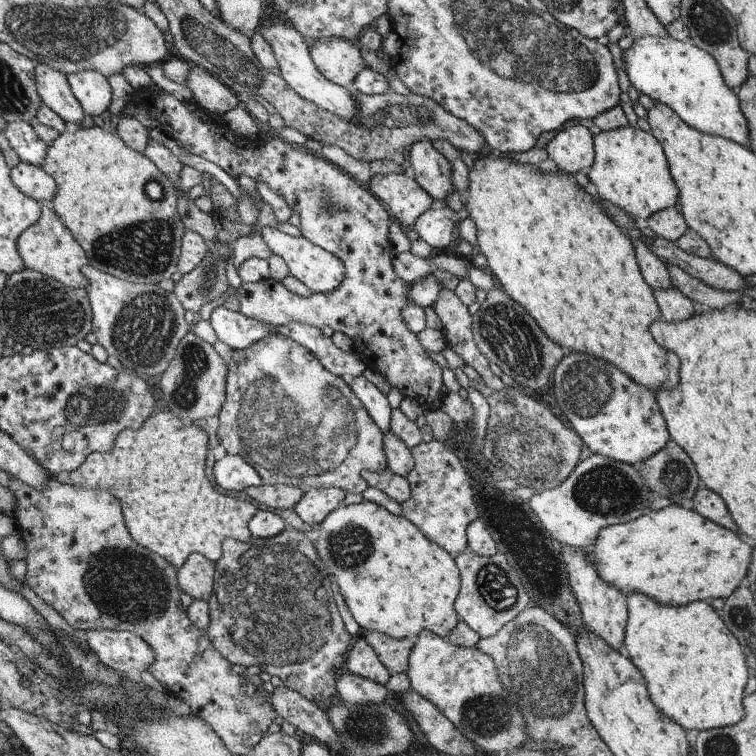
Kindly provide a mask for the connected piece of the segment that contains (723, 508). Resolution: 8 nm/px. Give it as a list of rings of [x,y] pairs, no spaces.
[[[708,487],[697,489],[693,496],[692,504],[694,504],[693,509],[700,516],[704,516],[704,518],[708,518],[708,520],[712,520],[716,524],[722,524],[722,526],[726,526],[732,532],[739,533],[739,528],[732,520],[726,503],[718,496],[717,492],[710,490]]]

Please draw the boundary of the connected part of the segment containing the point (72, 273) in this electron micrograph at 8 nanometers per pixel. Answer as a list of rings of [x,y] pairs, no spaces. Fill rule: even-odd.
[[[41,208],[41,218],[21,232],[17,240],[17,249],[26,269],[60,281],[67,287],[81,289],[88,286],[89,282],[84,273],[84,266],[89,262],[88,254],[69,228],[65,227],[64,221],[54,208]]]

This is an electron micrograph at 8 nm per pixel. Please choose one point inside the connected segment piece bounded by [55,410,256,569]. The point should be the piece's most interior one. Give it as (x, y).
(157, 471)

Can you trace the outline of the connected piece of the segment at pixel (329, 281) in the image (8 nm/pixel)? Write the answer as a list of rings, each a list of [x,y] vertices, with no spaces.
[[[264,221],[262,238],[273,254],[281,256],[290,270],[291,278],[303,282],[313,293],[329,293],[340,286],[345,277],[345,264],[335,254],[315,245],[307,238],[292,237],[276,229],[271,221]]]

